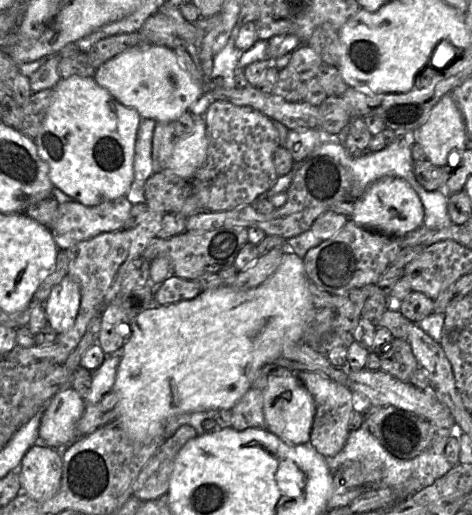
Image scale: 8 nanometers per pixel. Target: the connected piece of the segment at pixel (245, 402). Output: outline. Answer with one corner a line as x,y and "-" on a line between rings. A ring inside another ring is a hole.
250,388
230,411
232,414
231,427
237,431
251,427
266,428
261,389

